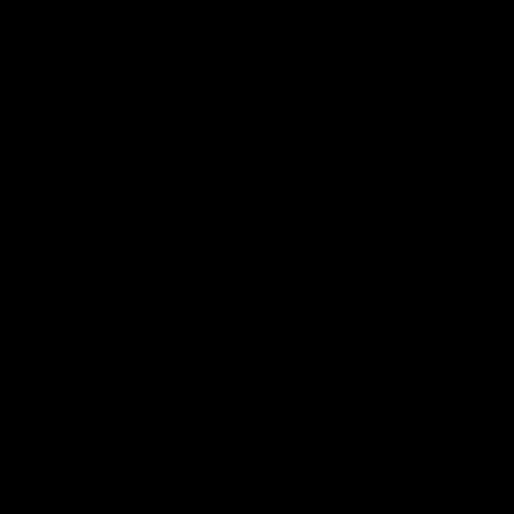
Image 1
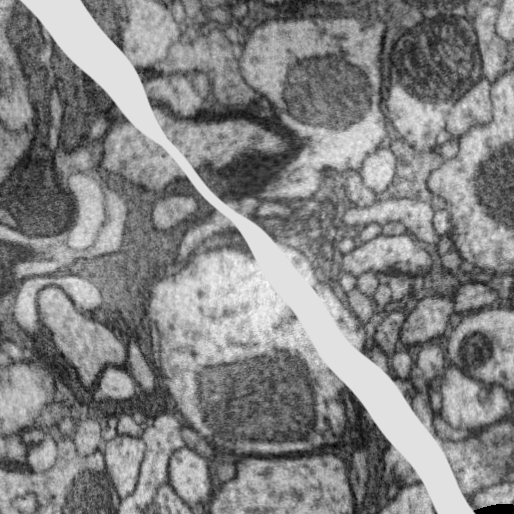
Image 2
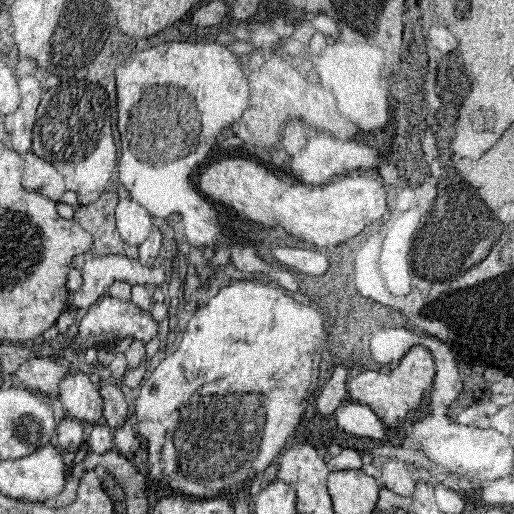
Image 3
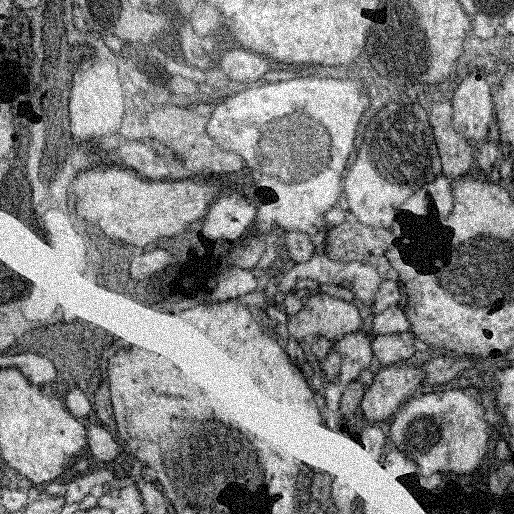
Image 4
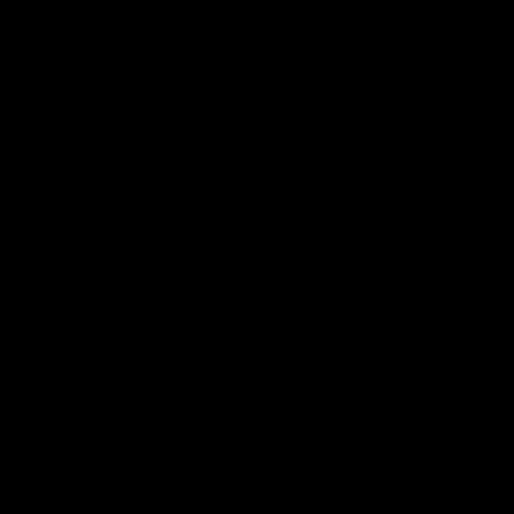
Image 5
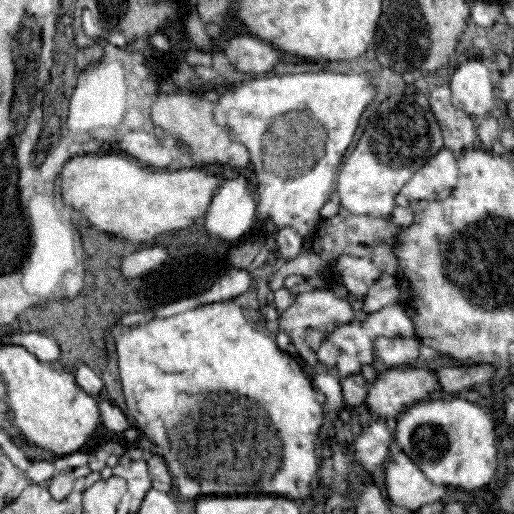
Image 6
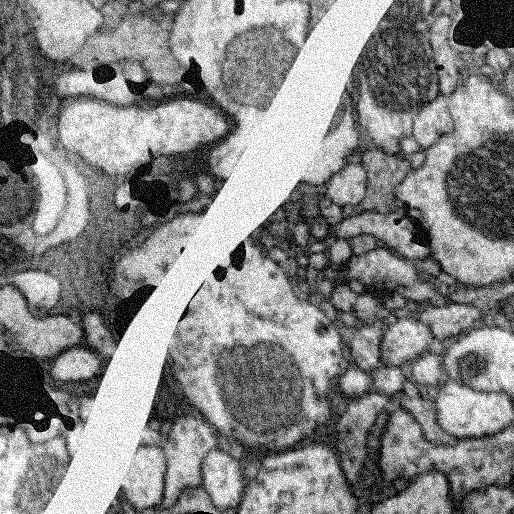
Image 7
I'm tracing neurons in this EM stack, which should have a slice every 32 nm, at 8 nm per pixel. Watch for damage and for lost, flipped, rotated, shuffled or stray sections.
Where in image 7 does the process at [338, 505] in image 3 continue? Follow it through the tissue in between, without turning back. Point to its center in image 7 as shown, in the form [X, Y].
[140, 471]

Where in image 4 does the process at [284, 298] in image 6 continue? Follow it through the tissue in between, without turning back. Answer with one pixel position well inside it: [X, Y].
[294, 306]

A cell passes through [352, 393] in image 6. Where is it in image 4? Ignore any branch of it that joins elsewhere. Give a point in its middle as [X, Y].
[353, 397]

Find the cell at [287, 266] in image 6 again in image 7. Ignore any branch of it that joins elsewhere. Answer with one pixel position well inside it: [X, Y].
[389, 228]

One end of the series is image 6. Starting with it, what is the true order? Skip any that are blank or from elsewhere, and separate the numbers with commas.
6, 4, 2, 3, 7

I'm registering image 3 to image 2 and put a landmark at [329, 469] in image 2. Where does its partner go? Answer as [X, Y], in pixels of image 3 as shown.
[166, 513]

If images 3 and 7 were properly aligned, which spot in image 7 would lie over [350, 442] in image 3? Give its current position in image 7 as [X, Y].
[89, 390]

